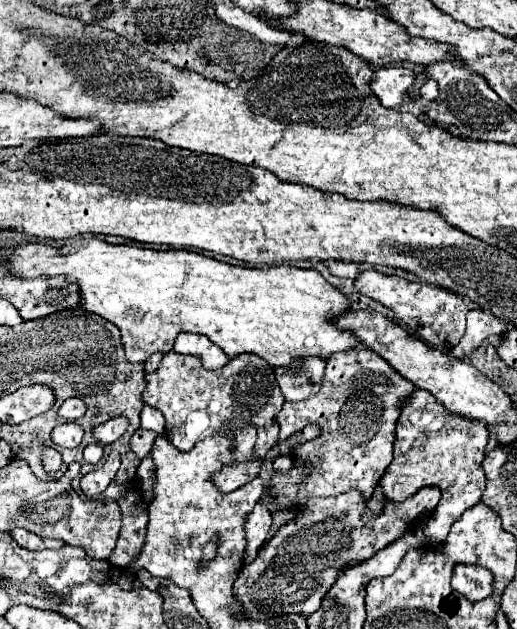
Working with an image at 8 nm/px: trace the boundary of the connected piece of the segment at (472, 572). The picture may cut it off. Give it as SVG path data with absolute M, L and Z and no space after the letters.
M457 565L453 571L453 589L463 593L469 601L485 599L491 593L493 575L483 567Z

